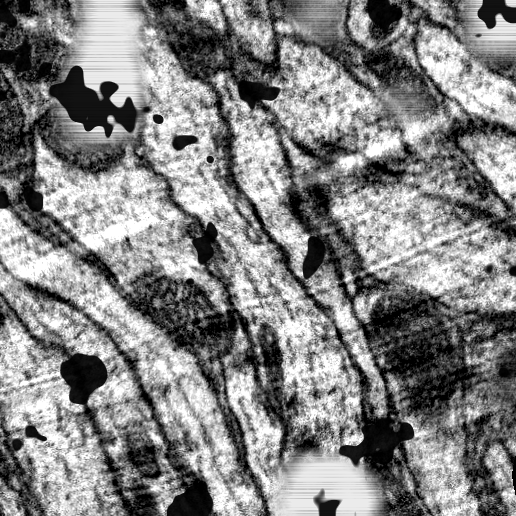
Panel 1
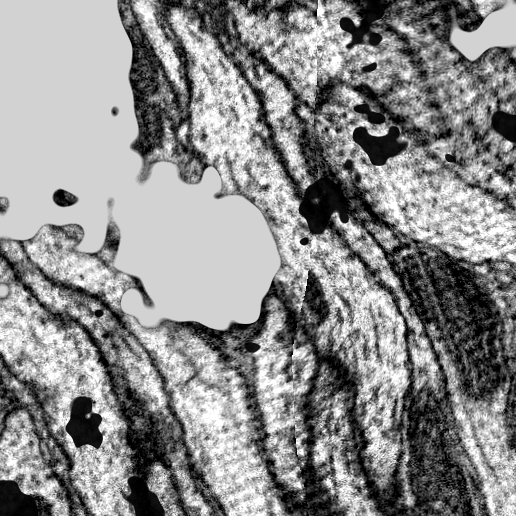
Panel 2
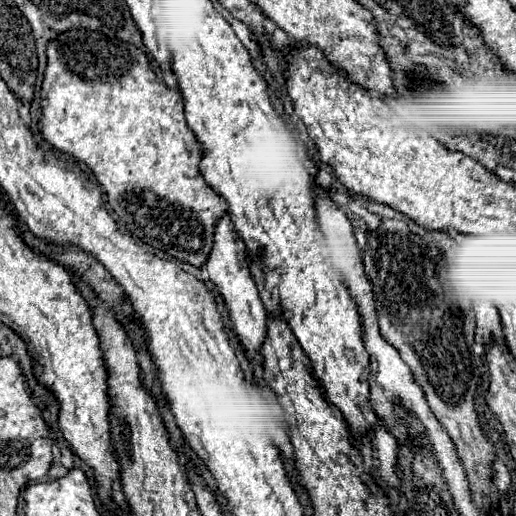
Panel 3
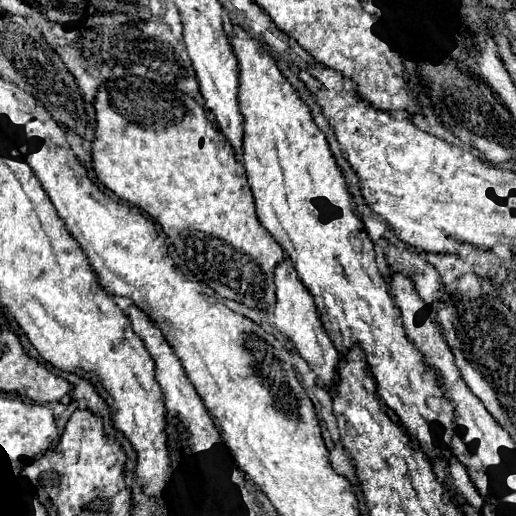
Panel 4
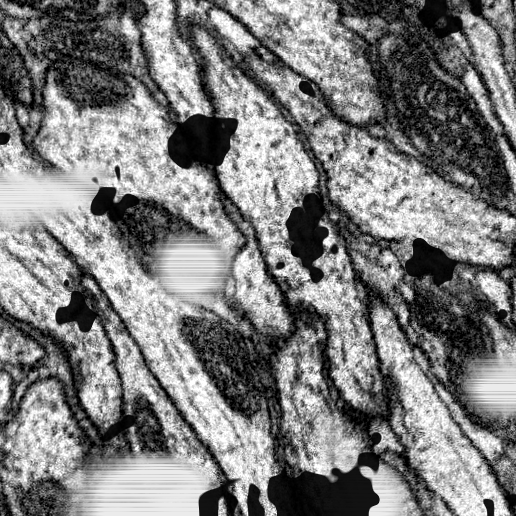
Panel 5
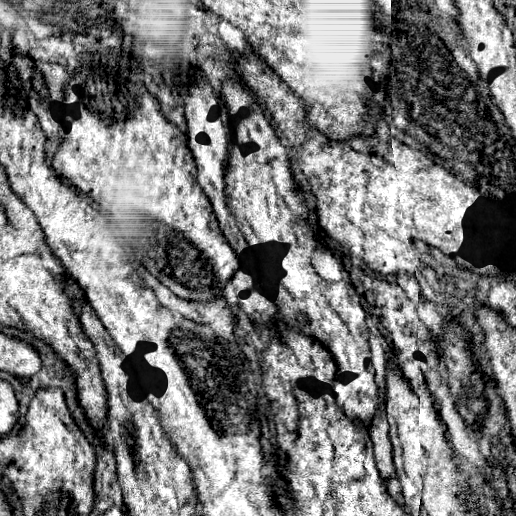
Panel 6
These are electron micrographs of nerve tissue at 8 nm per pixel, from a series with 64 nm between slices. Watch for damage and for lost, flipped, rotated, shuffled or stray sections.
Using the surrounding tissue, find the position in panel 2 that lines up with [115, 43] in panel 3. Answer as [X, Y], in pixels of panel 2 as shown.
[141, 102]

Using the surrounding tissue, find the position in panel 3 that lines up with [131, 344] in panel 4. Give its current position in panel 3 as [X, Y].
[67, 297]

